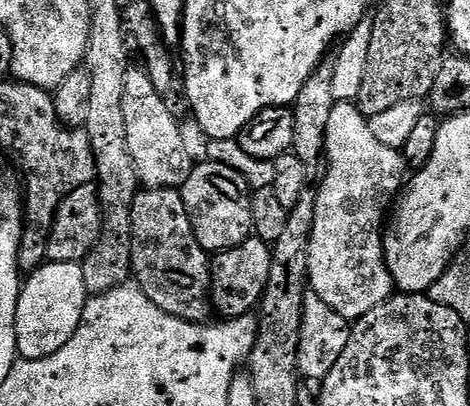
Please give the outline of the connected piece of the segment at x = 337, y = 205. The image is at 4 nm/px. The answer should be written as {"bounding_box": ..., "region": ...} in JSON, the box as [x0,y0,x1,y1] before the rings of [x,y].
{"bounding_box":[308,102,408,320],"region":[[[338,102],[332,108],[332,116],[328,119],[328,132],[326,133],[326,162],[330,167],[324,176],[321,188],[317,191],[316,224],[312,224],[312,244],[308,248],[308,272],[310,273],[308,284],[309,287],[314,292],[318,293],[320,298],[322,298],[329,307],[338,312],[340,316],[349,320],[357,320],[363,318],[368,312],[372,312],[372,308],[376,308],[380,304],[387,302],[395,293],[396,287],[394,285],[394,278],[391,276],[390,269],[386,263],[384,227],[388,222],[388,211],[391,209],[392,203],[399,197],[400,191],[403,189],[404,179],[408,174],[408,167],[406,159],[402,157],[401,150],[393,150],[392,148],[388,148],[388,144],[384,144],[383,141],[376,140],[376,135],[372,132],[372,128],[370,127],[370,119],[367,118],[366,115],[360,113],[357,105],[352,102]]]}

